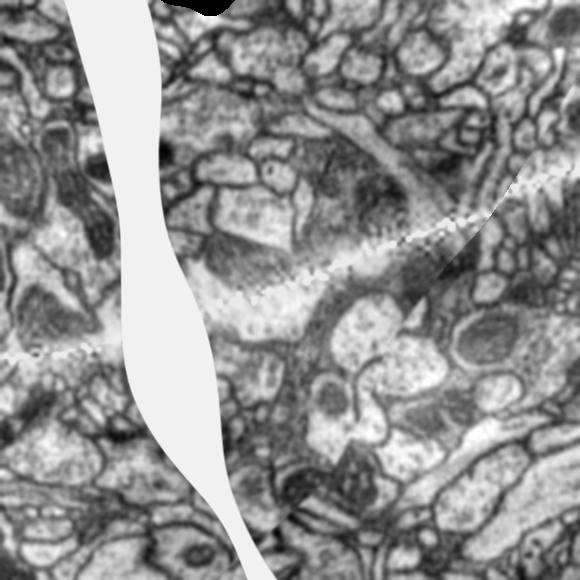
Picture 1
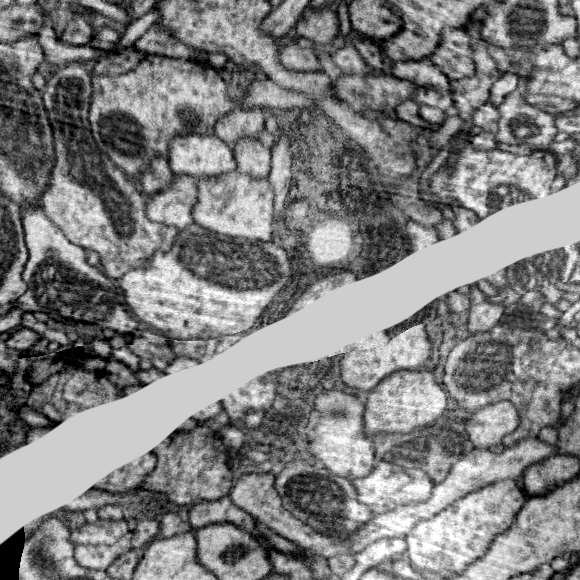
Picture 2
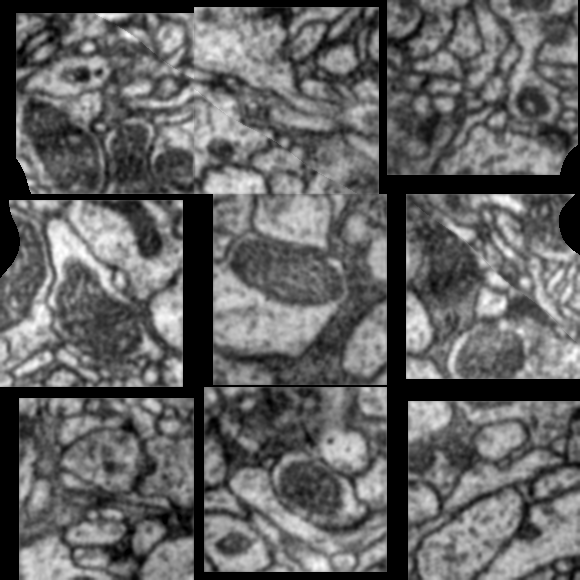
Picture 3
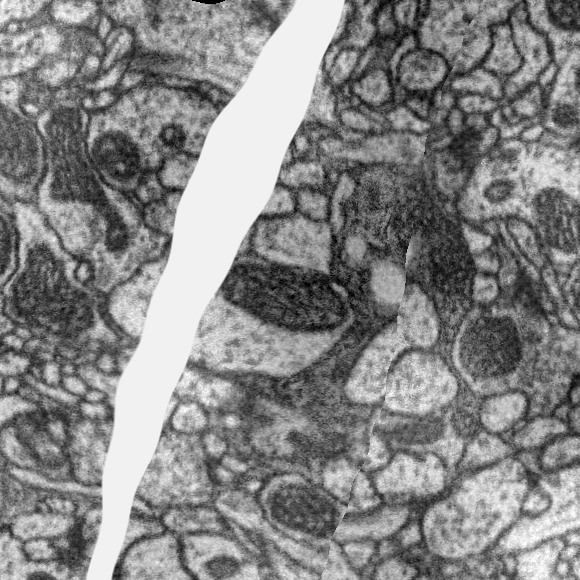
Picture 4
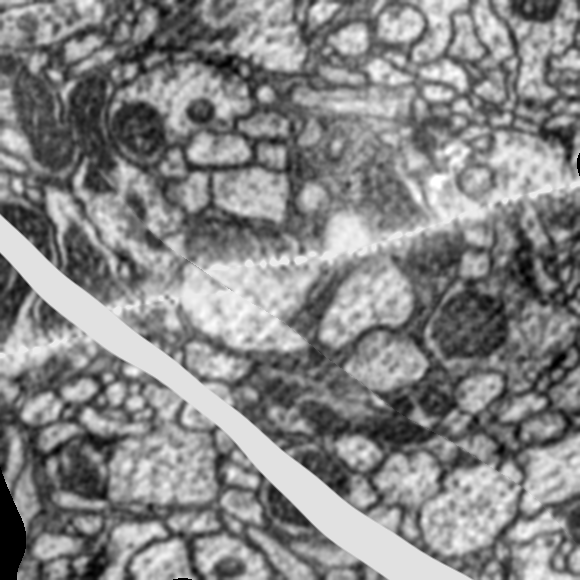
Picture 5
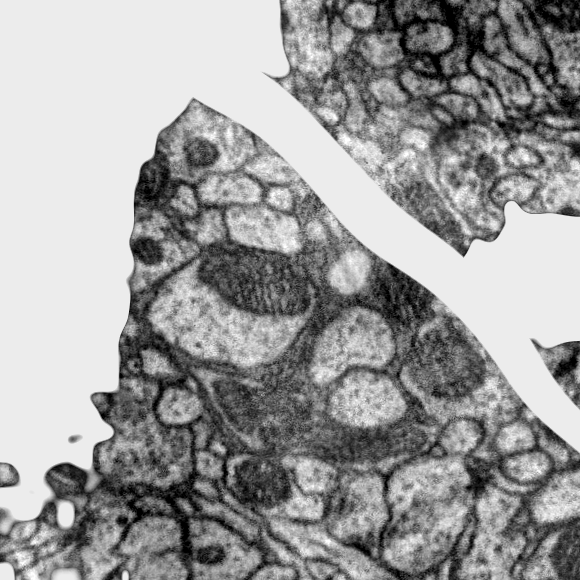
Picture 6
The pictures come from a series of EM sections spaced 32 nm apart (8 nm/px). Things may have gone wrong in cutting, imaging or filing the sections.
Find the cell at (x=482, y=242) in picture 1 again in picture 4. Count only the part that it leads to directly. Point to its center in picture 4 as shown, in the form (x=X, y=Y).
(x=476, y=241)

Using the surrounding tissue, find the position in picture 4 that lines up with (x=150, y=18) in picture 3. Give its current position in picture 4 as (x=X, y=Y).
(x=102, y=19)

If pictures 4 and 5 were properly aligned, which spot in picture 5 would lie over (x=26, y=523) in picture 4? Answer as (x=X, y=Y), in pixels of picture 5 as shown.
(x=49, y=543)

